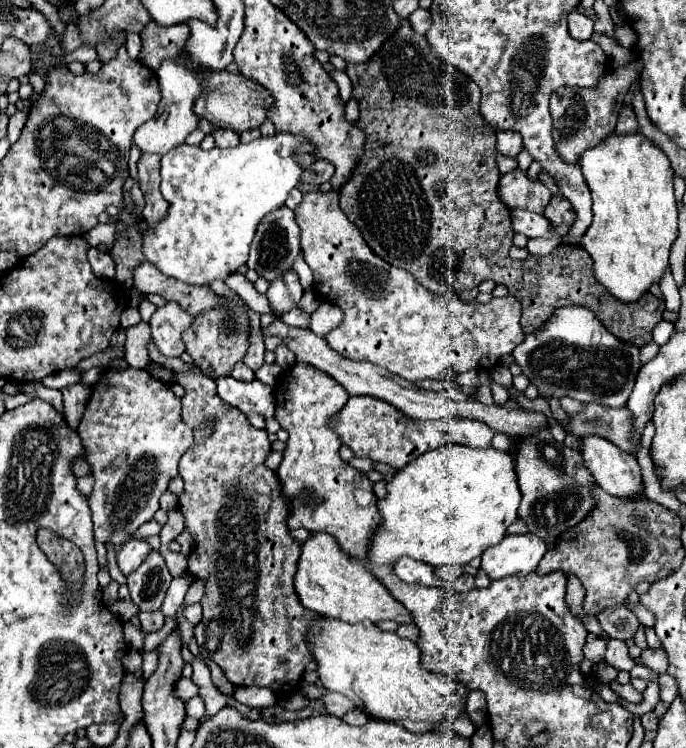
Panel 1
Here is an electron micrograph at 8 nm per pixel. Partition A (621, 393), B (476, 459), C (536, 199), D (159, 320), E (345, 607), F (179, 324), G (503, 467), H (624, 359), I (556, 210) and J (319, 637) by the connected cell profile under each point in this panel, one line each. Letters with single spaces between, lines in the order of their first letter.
A H
B G
C
D F
E
I
J

